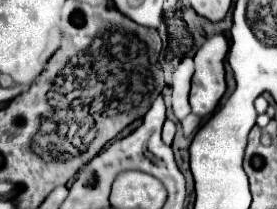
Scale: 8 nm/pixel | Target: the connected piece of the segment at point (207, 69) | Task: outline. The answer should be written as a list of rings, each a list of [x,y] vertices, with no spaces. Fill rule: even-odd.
[[[223,33],[211,35],[195,53],[195,75],[191,81],[189,103],[195,115],[207,117],[225,93],[225,57],[229,41]]]

